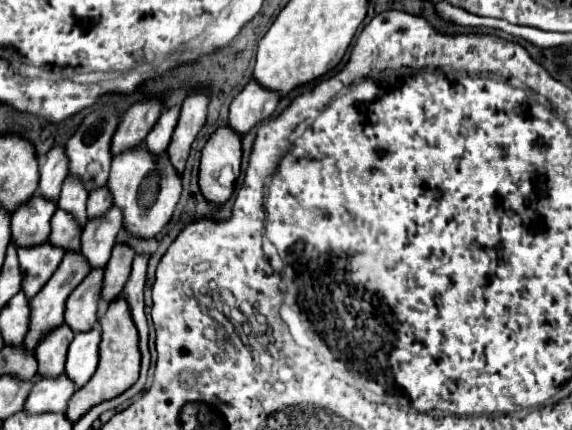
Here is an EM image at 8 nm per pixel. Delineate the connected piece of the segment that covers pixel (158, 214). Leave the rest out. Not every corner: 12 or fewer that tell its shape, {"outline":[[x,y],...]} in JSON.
{"outline":[[169,153],[113,157],[109,189],[139,237],[157,235],[181,197]]}

